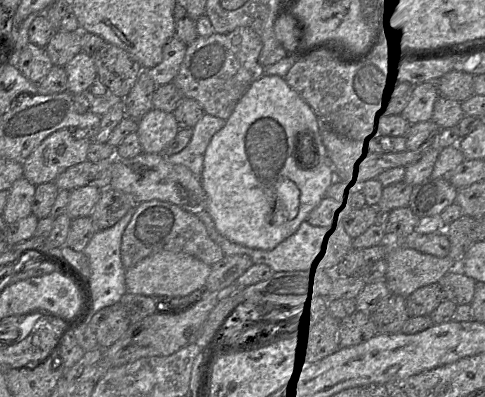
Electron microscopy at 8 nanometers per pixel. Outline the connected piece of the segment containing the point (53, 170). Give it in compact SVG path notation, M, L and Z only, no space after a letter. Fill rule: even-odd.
M71 129L50 134L22 162L23 177L35 186L54 182L68 168L87 161L91 142Z

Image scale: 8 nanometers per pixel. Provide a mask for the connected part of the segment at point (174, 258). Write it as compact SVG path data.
M161 252L151 255L125 271L126 291L156 298L182 297L204 290L211 266L185 253Z

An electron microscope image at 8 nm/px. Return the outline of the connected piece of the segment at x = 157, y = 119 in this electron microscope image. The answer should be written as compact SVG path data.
M153 108L138 122L136 133L144 153L162 154L178 131L173 113Z

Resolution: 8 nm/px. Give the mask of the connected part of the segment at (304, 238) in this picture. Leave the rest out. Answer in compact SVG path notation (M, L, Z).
M203 211L196 215L206 226L209 237L217 243L222 249L225 256L230 255L247 255L255 264L266 264L273 272L303 270L306 271L308 263L318 257L322 257L326 251L326 235L324 228L316 227L304 221L300 224L294 234L279 243L271 250L259 250L249 248L234 242L231 242L222 236L215 228L215 224L207 211Z

